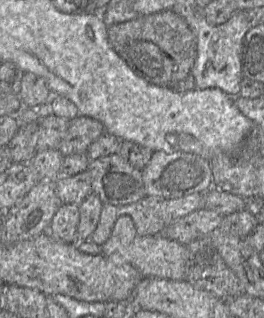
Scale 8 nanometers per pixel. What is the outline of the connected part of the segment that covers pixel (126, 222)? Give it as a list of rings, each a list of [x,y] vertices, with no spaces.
[[[129,216],[117,219],[109,239],[101,245],[101,255],[113,262],[125,262],[135,267],[143,277],[181,281],[185,280],[188,250],[186,245],[169,240],[163,234],[139,236]]]

